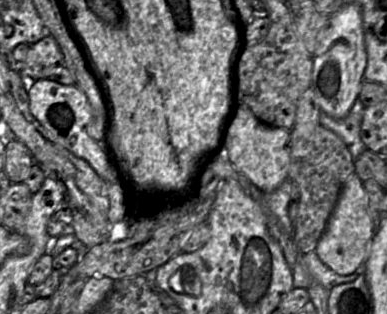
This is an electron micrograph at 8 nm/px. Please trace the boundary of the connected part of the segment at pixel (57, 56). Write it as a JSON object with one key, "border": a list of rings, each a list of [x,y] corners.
{"border":[[[47,35],[31,45],[20,76],[33,80],[48,79],[55,69],[62,67],[65,67],[64,56],[55,39]]]}

